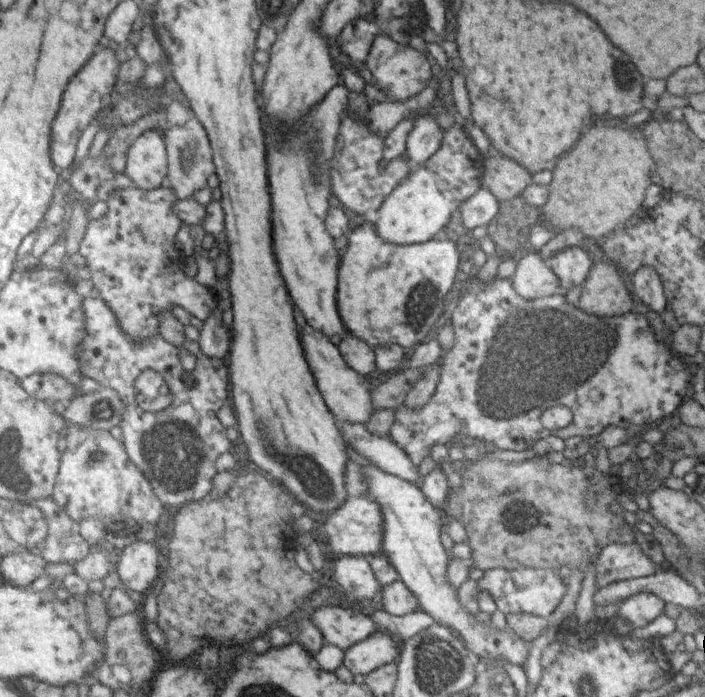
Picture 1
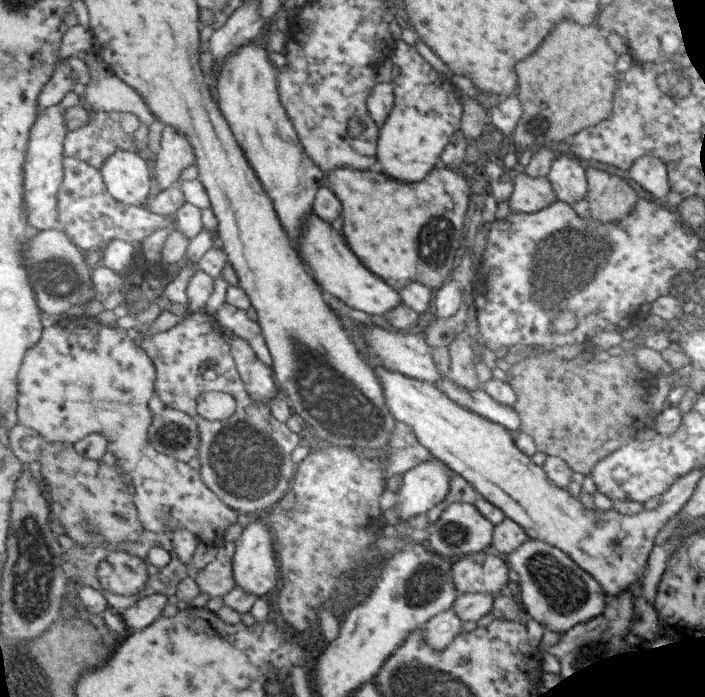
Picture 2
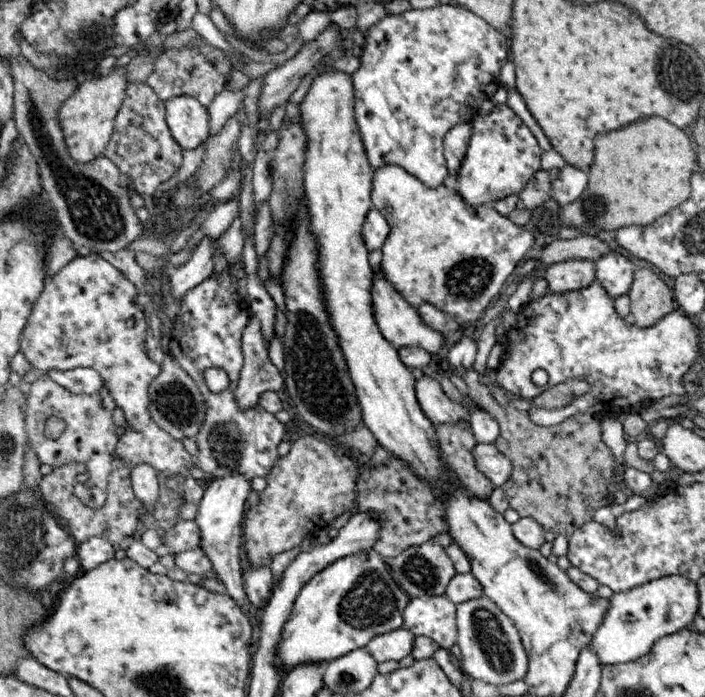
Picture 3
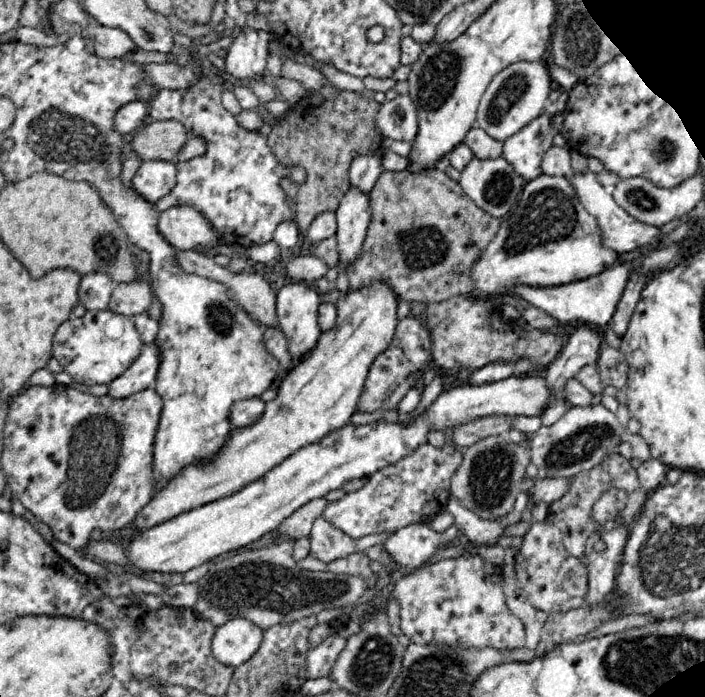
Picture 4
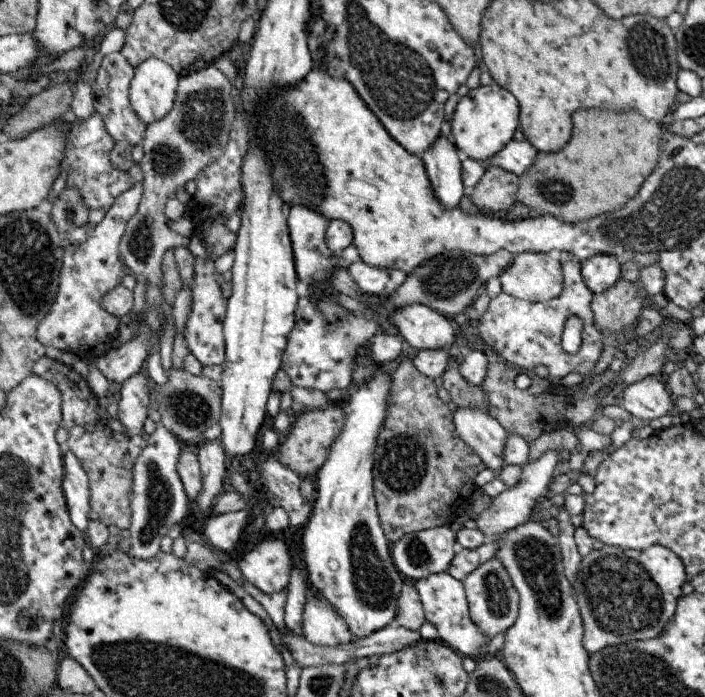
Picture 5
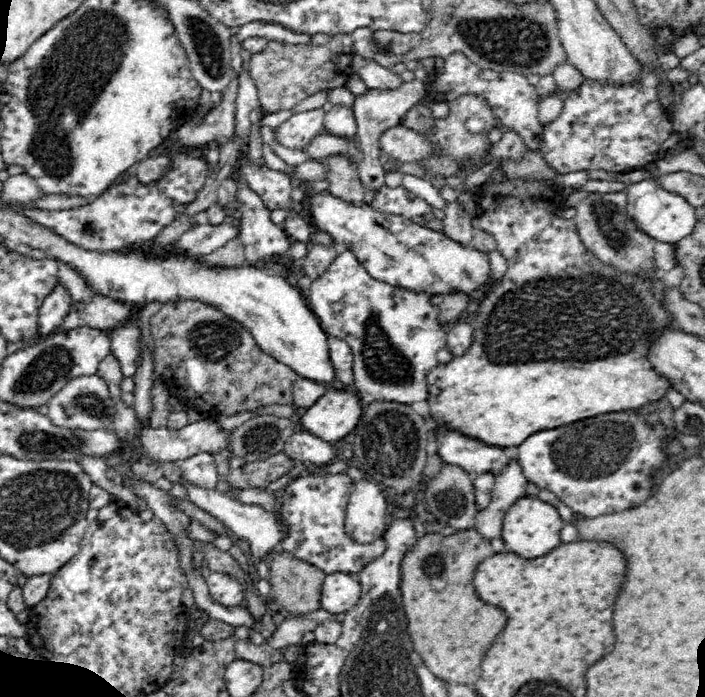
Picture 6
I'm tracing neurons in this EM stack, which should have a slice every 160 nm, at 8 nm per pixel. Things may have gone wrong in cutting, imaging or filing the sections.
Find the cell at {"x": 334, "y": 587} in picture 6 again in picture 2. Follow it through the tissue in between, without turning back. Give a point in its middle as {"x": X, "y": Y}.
{"x": 565, "y": 175}

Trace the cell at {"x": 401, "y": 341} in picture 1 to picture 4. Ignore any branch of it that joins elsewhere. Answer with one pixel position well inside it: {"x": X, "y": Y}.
{"x": 214, "y": 354}

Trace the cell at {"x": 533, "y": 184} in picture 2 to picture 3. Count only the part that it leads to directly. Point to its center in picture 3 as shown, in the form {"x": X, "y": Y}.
{"x": 570, "y": 275}

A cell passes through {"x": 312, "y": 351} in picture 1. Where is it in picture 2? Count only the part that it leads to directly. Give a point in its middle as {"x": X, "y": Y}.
{"x": 408, "y": 354}

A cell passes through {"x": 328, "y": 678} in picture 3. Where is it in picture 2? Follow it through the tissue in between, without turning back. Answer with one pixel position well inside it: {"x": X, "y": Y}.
{"x": 438, "y": 633}

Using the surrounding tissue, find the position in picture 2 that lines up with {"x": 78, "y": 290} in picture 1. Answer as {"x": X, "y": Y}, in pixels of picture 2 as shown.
{"x": 107, "y": 335}

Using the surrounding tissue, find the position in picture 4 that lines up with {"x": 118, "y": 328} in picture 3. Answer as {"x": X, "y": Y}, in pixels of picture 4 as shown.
{"x": 456, "y": 575}

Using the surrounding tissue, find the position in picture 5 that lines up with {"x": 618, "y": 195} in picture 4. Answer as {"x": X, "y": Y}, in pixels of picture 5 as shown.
{"x": 350, "y": 655}

